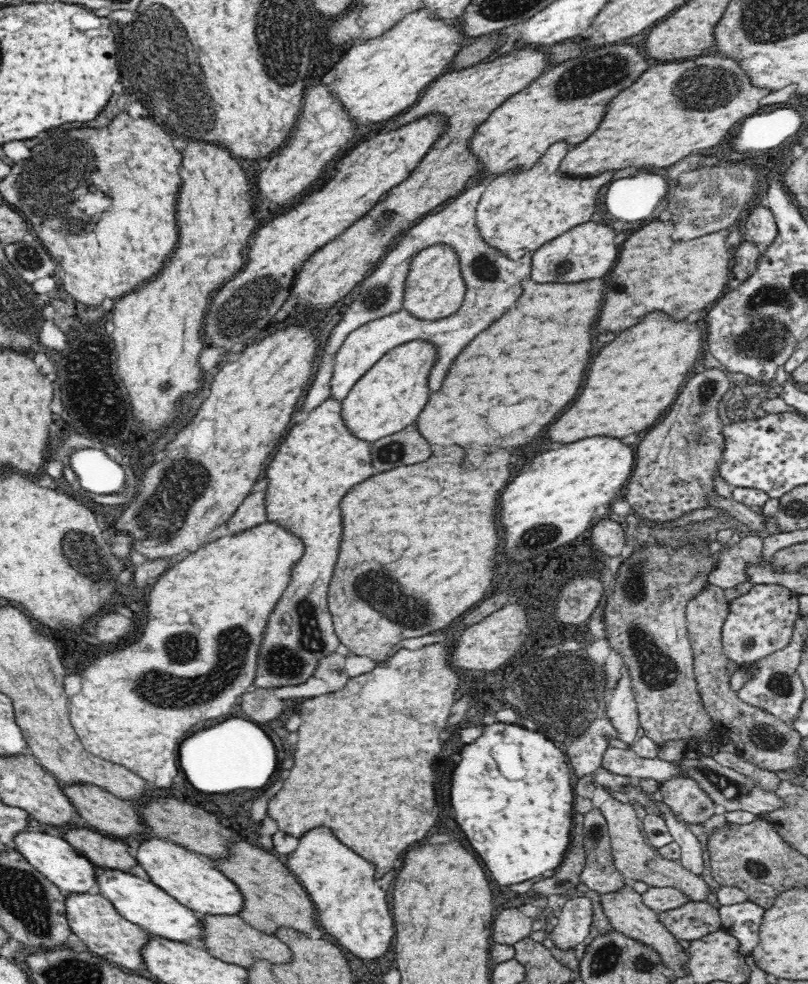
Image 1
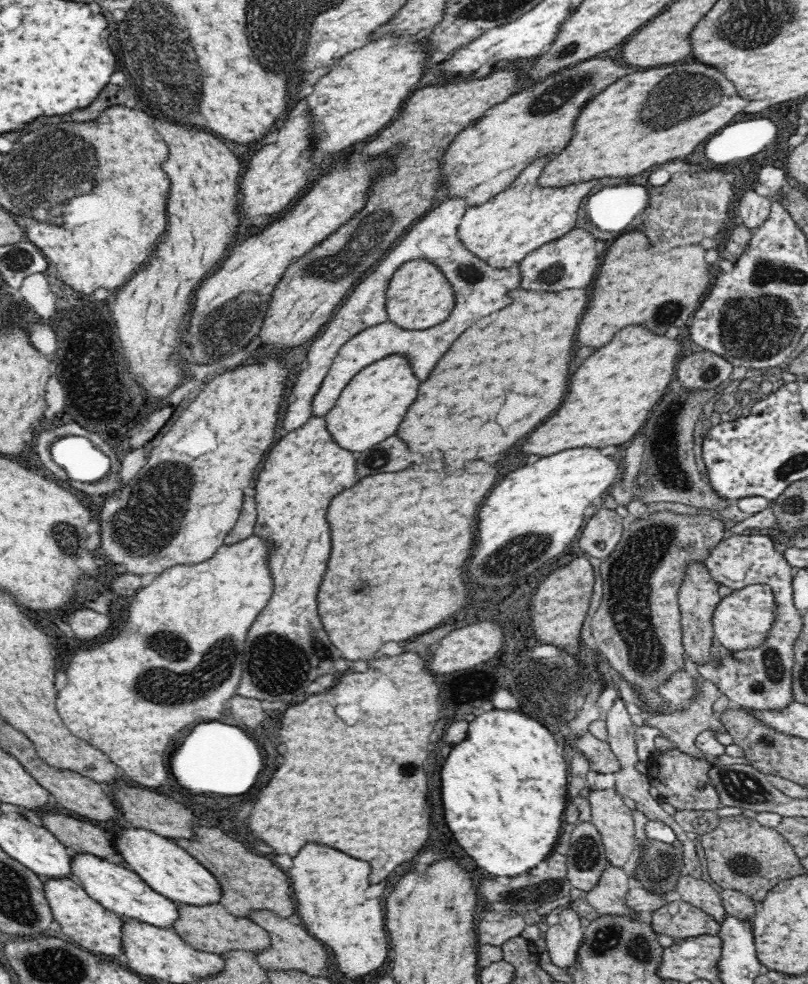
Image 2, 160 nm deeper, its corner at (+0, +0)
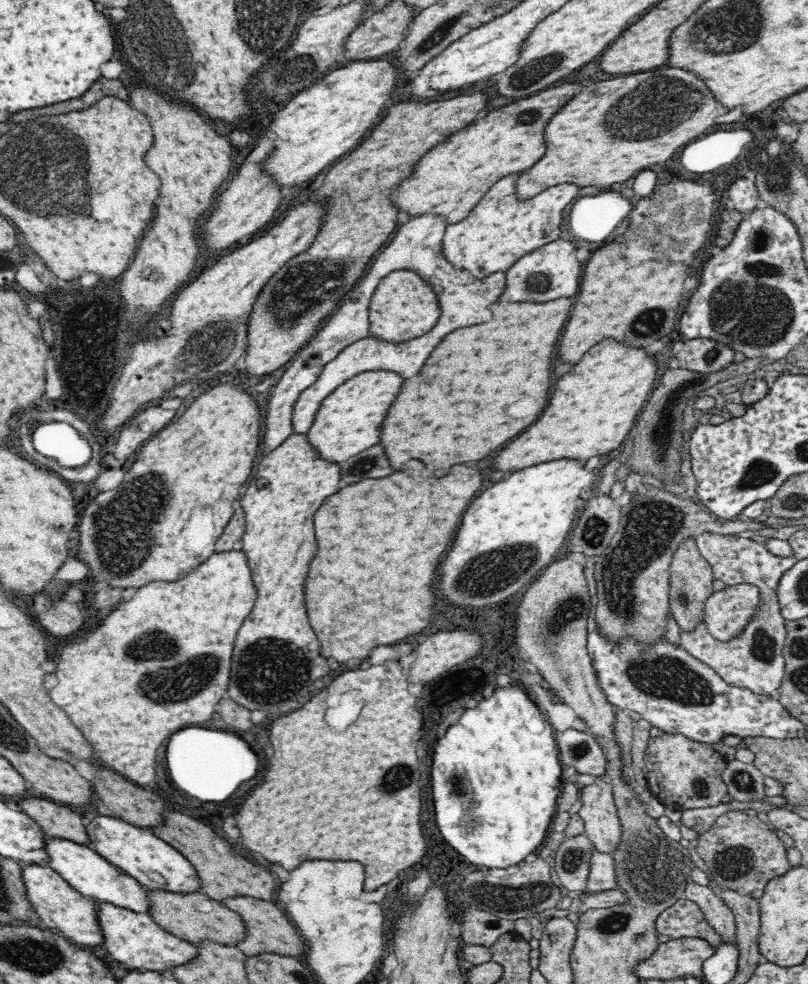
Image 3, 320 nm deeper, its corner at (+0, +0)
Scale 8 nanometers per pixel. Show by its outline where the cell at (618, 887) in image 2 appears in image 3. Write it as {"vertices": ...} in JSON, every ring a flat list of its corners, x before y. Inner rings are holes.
{"vertices":[[592,850,590,868,588,868,587,892,604,892,616,889,616,873,614,873,614,859,611,853]]}

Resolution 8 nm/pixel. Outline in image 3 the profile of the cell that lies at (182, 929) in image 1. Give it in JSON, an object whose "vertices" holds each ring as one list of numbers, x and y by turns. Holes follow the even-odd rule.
{"vertices":[[44,836,44,851,48,855,48,866,56,871,72,888,88,898,111,902,134,912,148,913,148,897,144,888,135,878,125,875,90,846,72,842,65,838]]}

